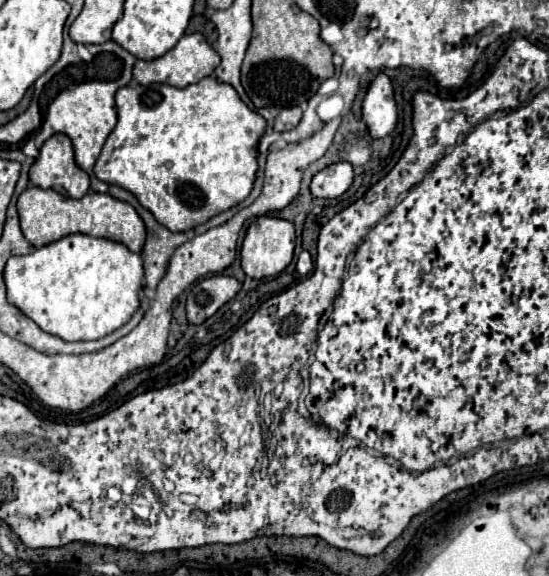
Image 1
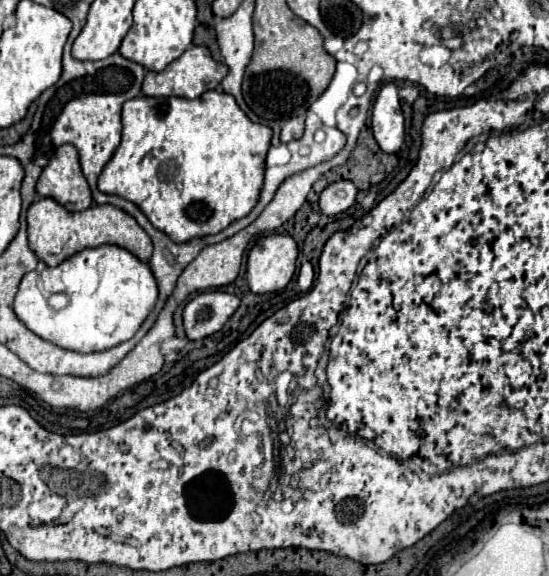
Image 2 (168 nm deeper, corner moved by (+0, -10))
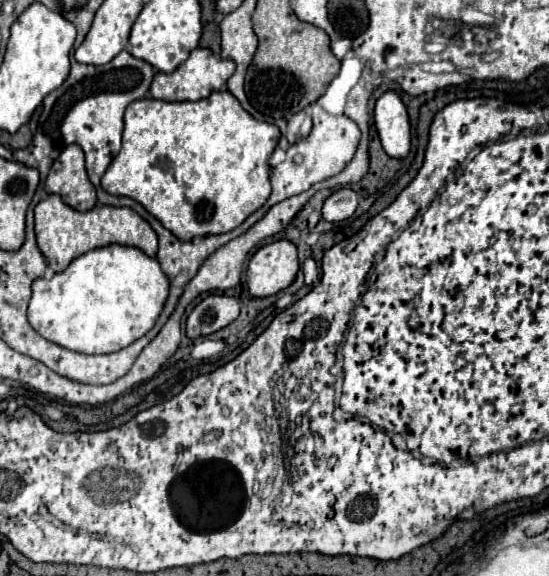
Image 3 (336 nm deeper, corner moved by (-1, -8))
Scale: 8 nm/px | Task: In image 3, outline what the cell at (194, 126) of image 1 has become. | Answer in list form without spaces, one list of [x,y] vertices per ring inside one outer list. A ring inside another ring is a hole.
[[[214,91],[210,97],[200,101],[184,101],[184,103],[168,103],[160,99],[138,99],[128,105],[124,115],[124,133],[122,133],[122,149],[108,165],[104,177],[102,177],[102,189],[110,195],[126,195],[134,201],[138,201],[148,213],[152,213],[168,231],[172,231],[180,241],[192,241],[198,235],[218,235],[228,233],[236,229],[244,219],[248,219],[256,209],[260,209],[268,197],[270,197],[270,155],[276,149],[280,139],[280,129],[272,123],[256,121],[230,91]]]

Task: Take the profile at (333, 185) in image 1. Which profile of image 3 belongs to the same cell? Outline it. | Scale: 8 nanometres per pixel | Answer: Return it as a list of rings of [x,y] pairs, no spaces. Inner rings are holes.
[[[344,187],[326,199],[326,203],[322,207],[322,215],[330,223],[340,223],[340,221],[350,219],[354,215],[356,207],[358,207],[358,193]]]

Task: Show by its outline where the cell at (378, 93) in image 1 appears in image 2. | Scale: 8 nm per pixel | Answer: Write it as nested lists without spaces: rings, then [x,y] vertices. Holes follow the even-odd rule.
[[[385,83],[377,93],[377,99],[373,103],[371,129],[375,141],[385,153],[395,153],[403,145],[405,125],[403,125],[403,111],[399,105],[395,83]]]

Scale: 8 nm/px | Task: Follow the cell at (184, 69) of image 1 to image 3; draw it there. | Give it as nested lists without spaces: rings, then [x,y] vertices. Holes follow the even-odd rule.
[[[194,49],[190,53],[190,57],[172,73],[156,73],[152,87],[150,87],[150,95],[154,99],[162,99],[162,101],[198,101],[208,97],[210,93],[222,89],[228,81],[228,77],[232,77],[236,69],[234,61],[228,59],[218,59],[214,57],[214,53],[210,49]]]

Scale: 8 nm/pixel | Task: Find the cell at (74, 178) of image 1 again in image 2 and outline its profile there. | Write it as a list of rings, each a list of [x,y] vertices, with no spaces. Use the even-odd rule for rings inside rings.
[[[61,145],[55,151],[35,189],[41,197],[55,199],[67,211],[83,211],[93,203],[91,189],[81,173],[77,149],[73,145]]]

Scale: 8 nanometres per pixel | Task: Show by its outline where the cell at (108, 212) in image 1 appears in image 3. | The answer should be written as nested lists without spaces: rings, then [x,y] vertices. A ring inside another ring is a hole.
[[[50,195],[48,199],[40,201],[34,209],[34,219],[36,219],[36,239],[38,247],[44,253],[48,265],[58,273],[64,271],[76,257],[98,249],[106,247],[112,243],[118,245],[128,245],[128,247],[138,247],[142,249],[148,257],[154,257],[158,251],[158,237],[154,229],[150,227],[148,221],[144,221],[136,211],[128,207],[108,207],[108,205],[96,205],[94,209],[80,213],[66,205],[60,195]]]

